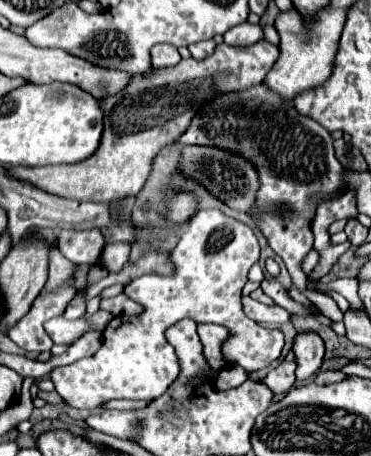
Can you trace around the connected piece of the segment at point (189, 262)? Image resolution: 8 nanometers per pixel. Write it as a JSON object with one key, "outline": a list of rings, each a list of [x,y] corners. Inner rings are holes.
{"outline":[[[201,209],[185,227],[179,243],[169,253],[173,263],[171,275],[147,273],[145,277],[137,277],[125,287],[125,295],[139,305],[145,307],[145,313],[137,317],[119,315],[109,321],[103,331],[103,345],[91,357],[79,359],[67,367],[57,367],[51,371],[49,379],[55,385],[55,391],[75,409],[97,409],[111,399],[157,399],[167,387],[179,377],[179,364],[175,349],[165,339],[165,329],[175,325],[177,321],[189,317],[197,323],[219,323],[231,331],[231,337],[223,345],[223,355],[227,361],[241,365],[247,373],[255,373],[263,367],[269,367],[283,349],[283,333],[279,329],[265,329],[243,313],[241,307],[241,289],[247,283],[247,273],[255,261],[259,261],[259,241],[253,229],[229,215],[221,209]]]}

